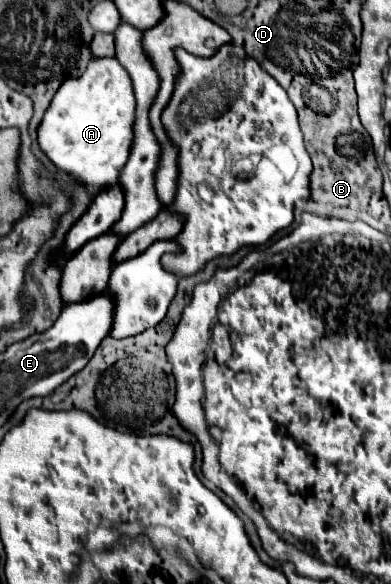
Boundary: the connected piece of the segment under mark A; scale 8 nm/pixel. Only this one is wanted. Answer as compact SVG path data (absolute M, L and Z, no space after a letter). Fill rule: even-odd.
M94 58L80 78L68 78L54 94L38 126L38 146L50 162L66 172L90 196L98 196L106 186L118 182L118 172L126 164L132 144L134 92L128 72L116 58Z

